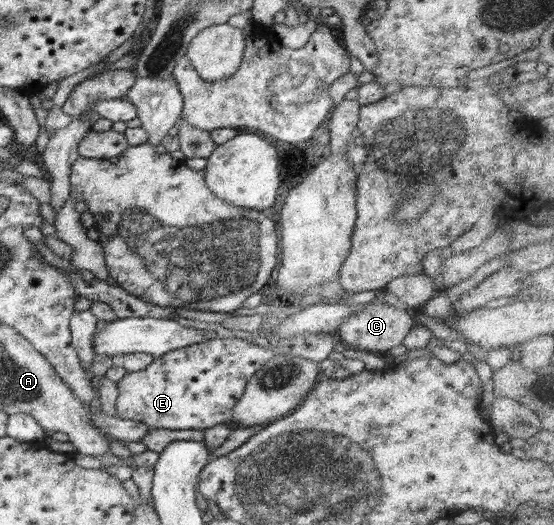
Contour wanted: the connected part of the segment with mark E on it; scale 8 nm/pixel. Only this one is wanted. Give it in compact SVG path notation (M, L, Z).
M303 332L288 338L273 340L270 348L265 349L237 337L208 339L164 354L155 359L144 370L126 373L117 382L119 395L116 401L117 416L122 419L141 422L150 429L190 429L204 430L219 424L231 424L234 405L242 398L248 379L265 363L276 355L284 354L304 358L320 364L328 359L330 352L339 342L338 334L326 332Z

